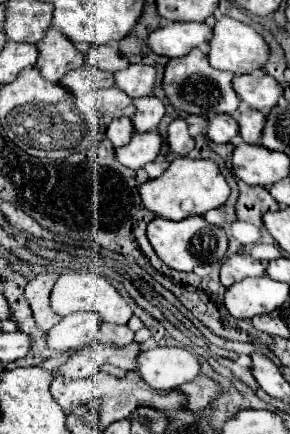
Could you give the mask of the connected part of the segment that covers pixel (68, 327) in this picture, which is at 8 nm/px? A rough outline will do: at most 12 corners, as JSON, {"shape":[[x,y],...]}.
{"shape":[[96,312],[64,316],[48,330],[48,346],[80,350],[100,332]]}

